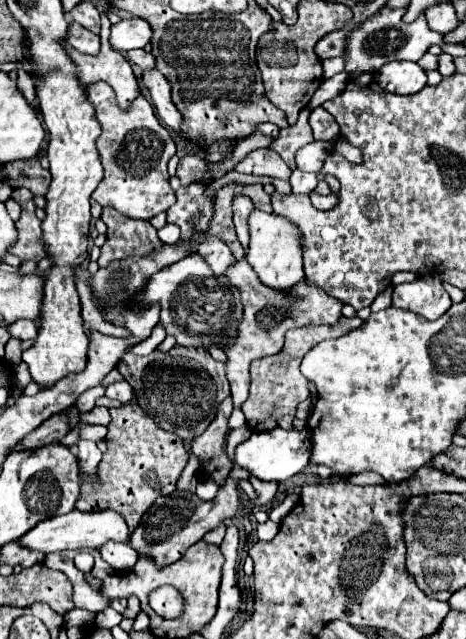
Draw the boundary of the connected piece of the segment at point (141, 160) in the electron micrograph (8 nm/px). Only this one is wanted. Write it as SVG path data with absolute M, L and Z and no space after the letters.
M105 81L89 85L89 97L97 105L103 133L97 141L105 177L93 193L101 207L113 207L135 219L151 219L167 211L175 203L175 191L169 185L167 163L175 155L175 141L171 133L157 121L147 97L139 93L129 109L121 109L117 95Z

